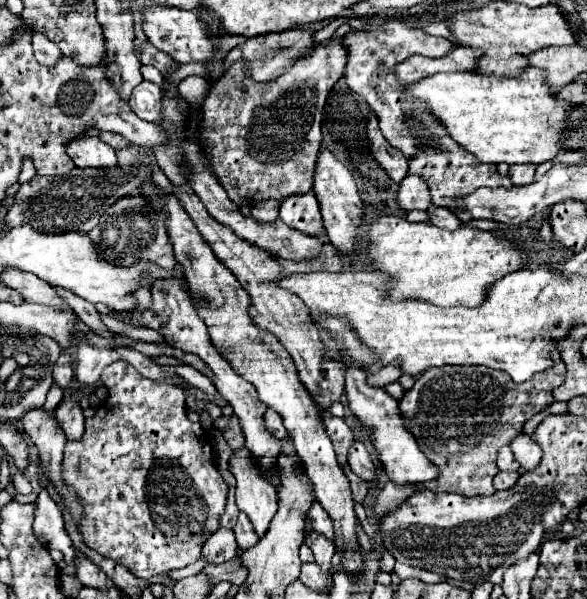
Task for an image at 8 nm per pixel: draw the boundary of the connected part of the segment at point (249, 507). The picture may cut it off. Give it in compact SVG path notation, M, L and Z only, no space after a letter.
M247 448L235 450L229 466L237 480L237 506L249 516L255 534L263 536L277 512L277 490L269 482L255 476L255 468L251 468L251 454L247 452Z

